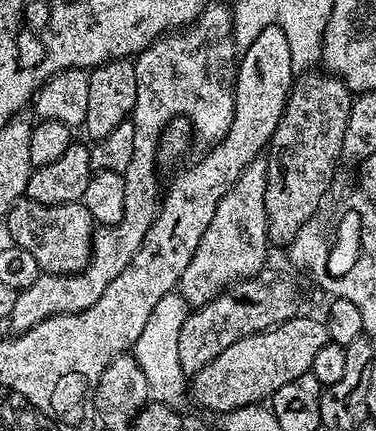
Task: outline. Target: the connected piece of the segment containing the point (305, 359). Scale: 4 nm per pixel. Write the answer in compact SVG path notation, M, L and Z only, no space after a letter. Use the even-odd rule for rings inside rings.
M297 314L276 328L256 332L226 346L210 366L203 366L190 377L191 399L197 400L206 411L217 414L263 401L286 386L286 382L294 382L294 378L311 372L318 350L329 342L328 325L323 319Z

